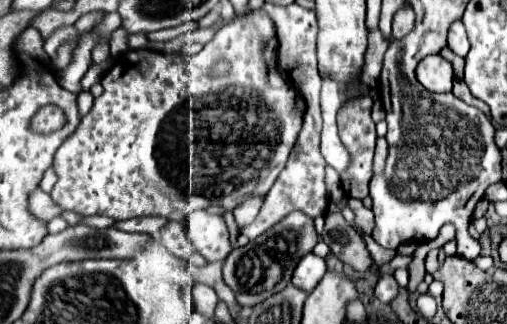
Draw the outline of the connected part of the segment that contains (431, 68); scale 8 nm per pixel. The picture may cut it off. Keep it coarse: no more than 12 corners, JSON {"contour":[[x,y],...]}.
{"contour":[[441,55],[417,65],[419,83],[433,93],[453,87],[453,67]]}

